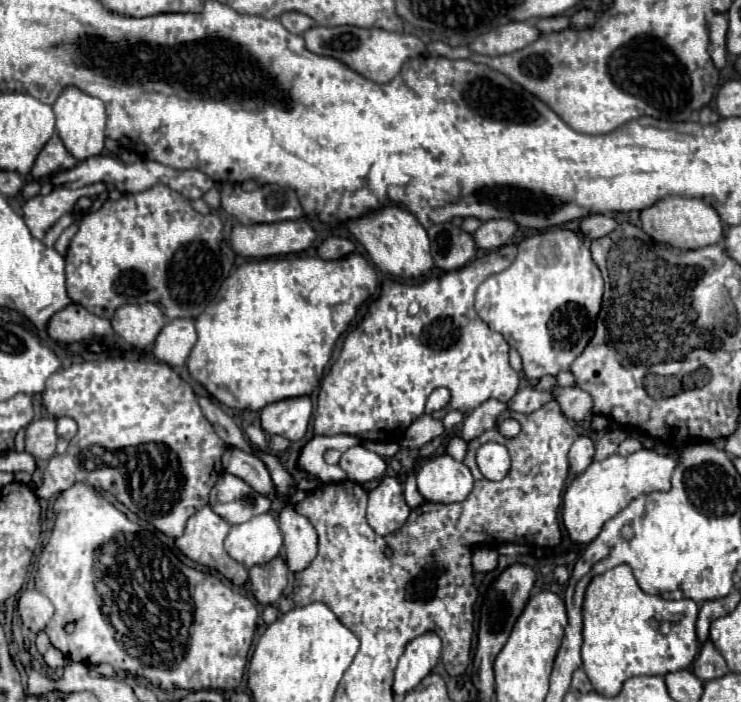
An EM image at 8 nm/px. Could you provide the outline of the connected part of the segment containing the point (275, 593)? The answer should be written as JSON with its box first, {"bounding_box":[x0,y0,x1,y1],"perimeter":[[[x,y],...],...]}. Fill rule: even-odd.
{"bounding_box":[250,555,288,605],"perimeter":[[[278,555],[276,559],[250,569],[250,589],[258,603],[272,605],[288,583],[288,567]]]}

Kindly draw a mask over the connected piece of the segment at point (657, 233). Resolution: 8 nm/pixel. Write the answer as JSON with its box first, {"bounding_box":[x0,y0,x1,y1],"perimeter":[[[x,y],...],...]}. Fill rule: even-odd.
{"bounding_box":[640,195,724,249],"perimeter":[[[666,195],[654,205],[640,211],[640,227],[654,241],[678,247],[678,249],[700,249],[724,239],[724,225],[716,215],[716,209],[708,207],[702,199],[686,199]]]}

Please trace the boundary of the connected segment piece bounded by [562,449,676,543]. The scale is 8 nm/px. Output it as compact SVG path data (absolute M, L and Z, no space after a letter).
M640 449L632 455L610 455L604 461L594 461L584 473L576 475L562 499L562 523L574 543L590 543L602 525L618 515L636 495L648 491L668 491L676 459L658 455L652 449Z

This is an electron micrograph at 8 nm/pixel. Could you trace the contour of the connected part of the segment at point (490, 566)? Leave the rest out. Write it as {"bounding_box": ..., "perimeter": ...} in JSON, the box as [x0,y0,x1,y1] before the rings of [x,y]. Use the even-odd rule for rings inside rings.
{"bounding_box":[472,547,498,573],"perimeter":[[[478,547],[472,555],[472,565],[474,571],[478,573],[490,573],[498,567],[498,551],[490,547]]]}

